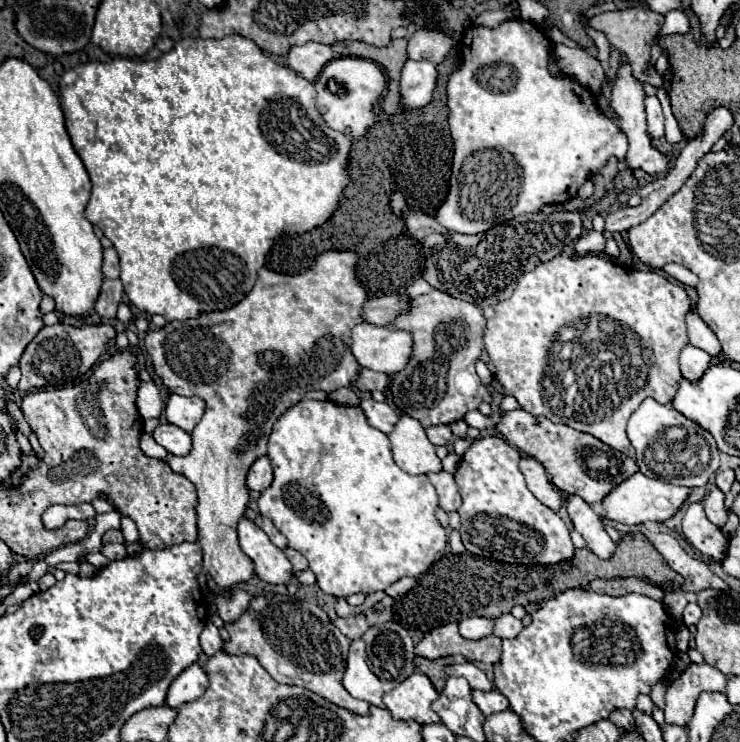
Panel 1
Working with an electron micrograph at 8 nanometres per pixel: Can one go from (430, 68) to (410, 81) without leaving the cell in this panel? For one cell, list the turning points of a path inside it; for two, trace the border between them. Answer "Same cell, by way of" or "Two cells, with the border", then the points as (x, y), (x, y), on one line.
Same cell, by way of (421, 77)

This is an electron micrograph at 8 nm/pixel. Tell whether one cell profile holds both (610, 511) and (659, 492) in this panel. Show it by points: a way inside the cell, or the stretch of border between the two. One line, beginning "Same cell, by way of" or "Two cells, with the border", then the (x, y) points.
Same cell, by way of (635, 500)

